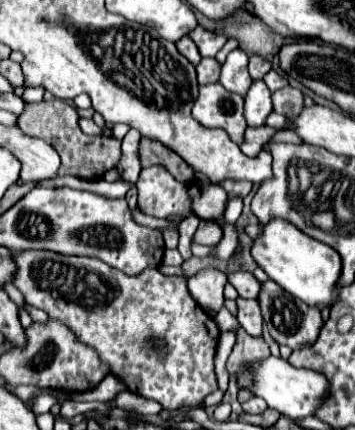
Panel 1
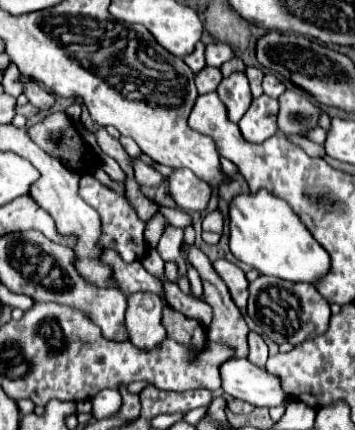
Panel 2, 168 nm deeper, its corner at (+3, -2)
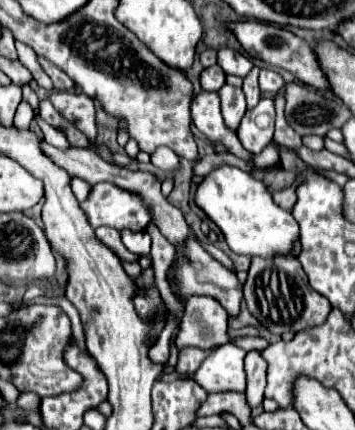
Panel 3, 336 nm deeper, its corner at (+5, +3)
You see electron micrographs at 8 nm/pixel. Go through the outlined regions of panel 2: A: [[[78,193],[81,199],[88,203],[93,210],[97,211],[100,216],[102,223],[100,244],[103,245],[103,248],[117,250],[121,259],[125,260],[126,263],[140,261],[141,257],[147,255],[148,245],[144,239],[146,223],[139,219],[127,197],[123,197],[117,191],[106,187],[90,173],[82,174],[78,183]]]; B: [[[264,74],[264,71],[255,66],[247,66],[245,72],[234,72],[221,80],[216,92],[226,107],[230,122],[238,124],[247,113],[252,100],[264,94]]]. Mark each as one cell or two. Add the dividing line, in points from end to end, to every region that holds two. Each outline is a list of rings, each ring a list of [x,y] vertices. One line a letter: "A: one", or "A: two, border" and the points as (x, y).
A: one
B: two, border (245, 72), (245, 78), (249, 85), (252, 99)

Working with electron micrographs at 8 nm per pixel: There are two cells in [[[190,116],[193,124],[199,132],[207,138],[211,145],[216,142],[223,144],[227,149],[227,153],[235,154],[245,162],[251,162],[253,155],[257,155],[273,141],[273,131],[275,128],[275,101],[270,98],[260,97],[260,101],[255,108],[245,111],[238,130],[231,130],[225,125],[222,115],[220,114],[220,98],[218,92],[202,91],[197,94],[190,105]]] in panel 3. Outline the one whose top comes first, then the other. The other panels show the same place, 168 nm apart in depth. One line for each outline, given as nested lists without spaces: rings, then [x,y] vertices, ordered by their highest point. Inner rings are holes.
[[[199,92],[191,102],[190,116],[193,124],[211,145],[219,142],[227,149],[227,153],[235,154],[235,156],[238,156],[245,162],[253,160],[254,154],[248,153],[244,149],[236,130],[231,130],[231,128],[225,125],[220,114],[218,92]]]
[[[260,97],[255,108],[245,111],[236,133],[248,153],[257,155],[273,141],[275,116],[275,101],[270,98]]]

